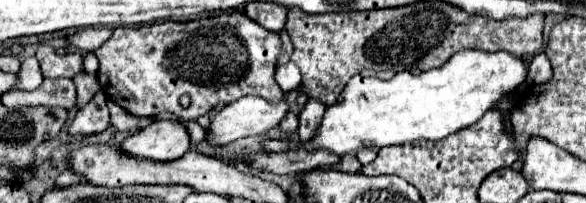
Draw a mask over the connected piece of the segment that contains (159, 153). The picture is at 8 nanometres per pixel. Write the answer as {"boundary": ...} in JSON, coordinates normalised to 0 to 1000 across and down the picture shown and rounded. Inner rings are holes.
{"boundary":[[[270,591],[249,621],[246,640],[212,680],[201,729],[225,778],[283,798],[314,768],[321,709],[324,709],[321,650],[304,601]]]}

